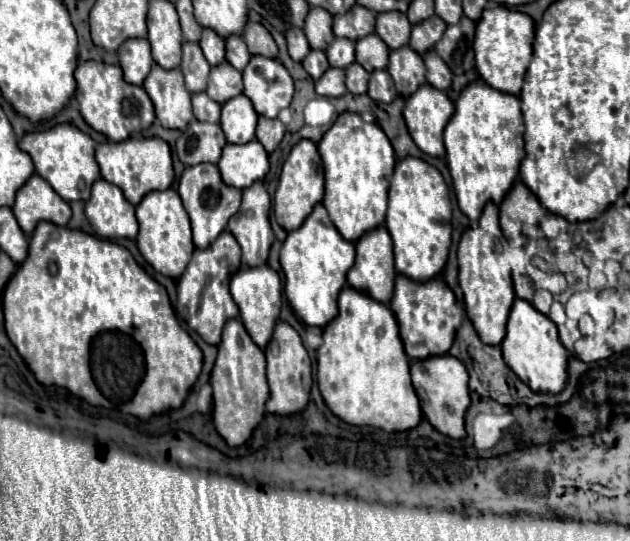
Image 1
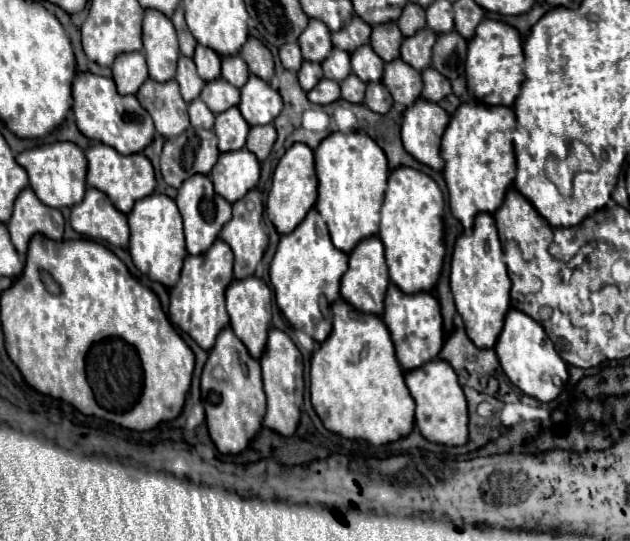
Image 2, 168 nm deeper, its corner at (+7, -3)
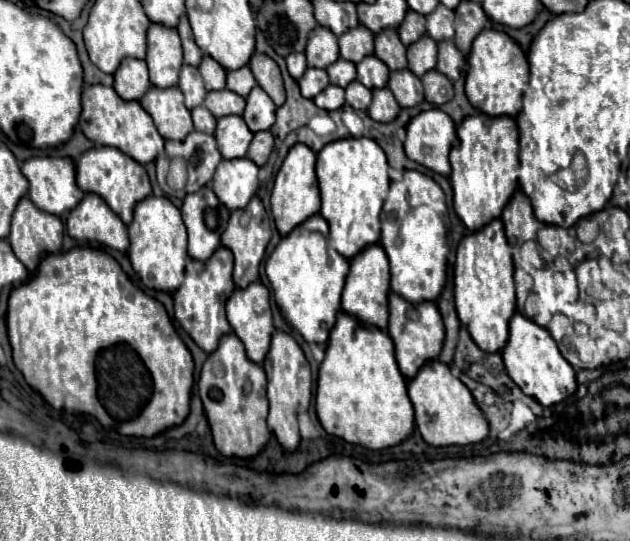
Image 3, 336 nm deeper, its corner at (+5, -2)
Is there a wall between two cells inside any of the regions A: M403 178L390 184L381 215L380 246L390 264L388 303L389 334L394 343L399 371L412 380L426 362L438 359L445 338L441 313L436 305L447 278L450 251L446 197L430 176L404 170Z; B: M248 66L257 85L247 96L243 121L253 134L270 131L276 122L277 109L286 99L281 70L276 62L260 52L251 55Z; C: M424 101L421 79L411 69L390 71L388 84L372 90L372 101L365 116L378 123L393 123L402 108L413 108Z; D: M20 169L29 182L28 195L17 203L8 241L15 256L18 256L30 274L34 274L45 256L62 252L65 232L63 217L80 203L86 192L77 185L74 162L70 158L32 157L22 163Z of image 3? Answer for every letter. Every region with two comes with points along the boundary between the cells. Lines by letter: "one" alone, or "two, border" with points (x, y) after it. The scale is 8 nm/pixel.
A: two, border (390, 291), (395, 291), (414, 303), (420, 300), (432, 300), (434, 302)
B: two, border (257, 85), (270, 97), (277, 107)
C: two, border (386, 87), (390, 89), (401, 108)
D: two, border (28, 196), (40, 209), (62, 218)

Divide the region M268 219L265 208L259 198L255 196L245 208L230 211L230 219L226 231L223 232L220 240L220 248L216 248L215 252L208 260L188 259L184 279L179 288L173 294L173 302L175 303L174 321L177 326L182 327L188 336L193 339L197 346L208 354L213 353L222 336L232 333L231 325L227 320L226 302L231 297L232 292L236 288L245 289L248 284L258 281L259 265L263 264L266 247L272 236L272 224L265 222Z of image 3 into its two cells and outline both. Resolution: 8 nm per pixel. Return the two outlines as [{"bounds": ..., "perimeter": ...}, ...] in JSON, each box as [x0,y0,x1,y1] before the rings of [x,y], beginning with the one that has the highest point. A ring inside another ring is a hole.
[{"bounds":[220,196,272,289],"perimeter":[[[257,196],[251,199],[245,208],[230,211],[230,219],[221,236],[220,245],[228,248],[234,257],[232,279],[236,288],[245,289],[248,284],[258,281],[259,265],[263,264],[265,248],[272,236],[272,224],[267,224],[265,218],[268,219],[267,213]]]},{"bounds":[173,245,236,355],"perimeter":[[[220,245],[220,248],[216,248],[208,260],[188,259],[183,282],[173,294],[175,303],[173,322],[182,327],[207,355],[216,350],[222,336],[232,333],[226,315],[226,302],[236,290],[236,284],[232,279],[233,270],[232,252]]]}]

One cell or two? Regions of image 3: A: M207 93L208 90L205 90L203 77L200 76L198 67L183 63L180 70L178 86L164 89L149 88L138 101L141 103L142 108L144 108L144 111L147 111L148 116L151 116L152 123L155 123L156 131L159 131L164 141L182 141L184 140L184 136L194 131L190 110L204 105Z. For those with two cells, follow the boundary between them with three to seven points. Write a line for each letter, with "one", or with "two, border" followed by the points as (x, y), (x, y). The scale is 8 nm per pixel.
A: two, border (178, 86), (182, 93), (183, 103), (189, 111)

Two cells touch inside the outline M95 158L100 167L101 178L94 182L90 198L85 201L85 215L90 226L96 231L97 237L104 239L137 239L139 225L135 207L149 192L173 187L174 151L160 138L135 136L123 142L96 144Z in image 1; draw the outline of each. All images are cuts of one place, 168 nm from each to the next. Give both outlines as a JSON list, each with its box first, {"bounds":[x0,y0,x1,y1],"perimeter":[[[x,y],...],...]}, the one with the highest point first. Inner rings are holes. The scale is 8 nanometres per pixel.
[{"bounds":[95,136,174,207],"perimeter":[[[135,136],[123,142],[107,141],[96,144],[95,158],[103,180],[118,186],[124,198],[135,207],[149,192],[168,190],[173,187],[174,151],[160,138]]]},{"bounds":[85,177,139,239],"perimeter":[[[102,177],[92,185],[90,198],[85,201],[85,215],[97,237],[137,239],[139,225],[135,206],[124,198],[118,186]]]}]

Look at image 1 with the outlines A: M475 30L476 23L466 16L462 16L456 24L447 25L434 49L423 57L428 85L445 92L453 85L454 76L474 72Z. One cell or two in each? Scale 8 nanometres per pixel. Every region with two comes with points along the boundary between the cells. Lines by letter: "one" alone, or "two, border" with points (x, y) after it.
A: two, border (433, 50), (444, 62), (454, 75)

